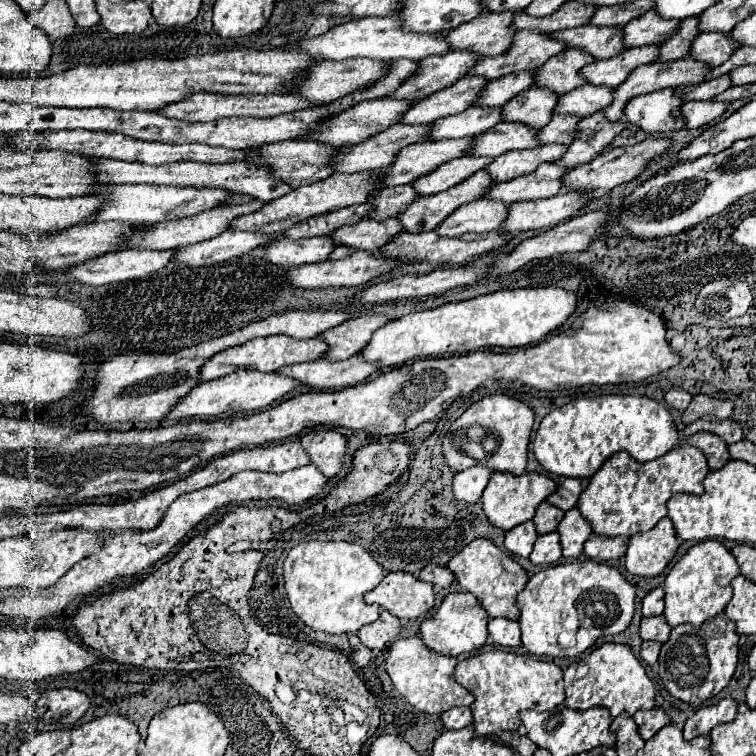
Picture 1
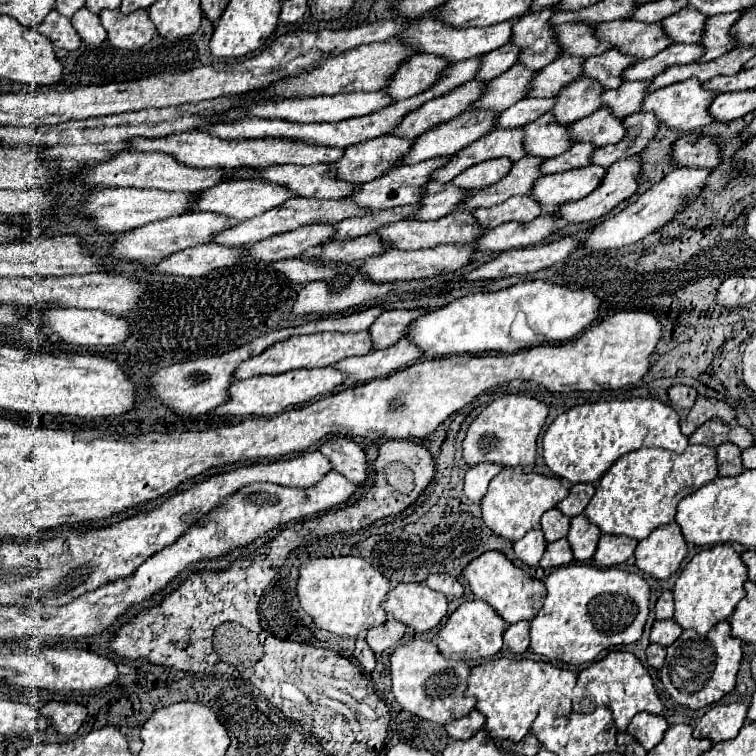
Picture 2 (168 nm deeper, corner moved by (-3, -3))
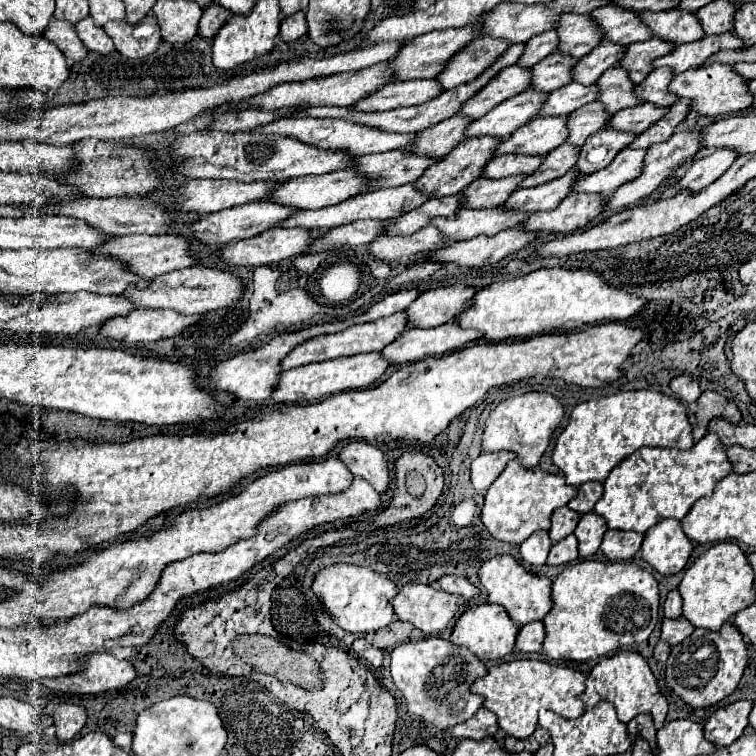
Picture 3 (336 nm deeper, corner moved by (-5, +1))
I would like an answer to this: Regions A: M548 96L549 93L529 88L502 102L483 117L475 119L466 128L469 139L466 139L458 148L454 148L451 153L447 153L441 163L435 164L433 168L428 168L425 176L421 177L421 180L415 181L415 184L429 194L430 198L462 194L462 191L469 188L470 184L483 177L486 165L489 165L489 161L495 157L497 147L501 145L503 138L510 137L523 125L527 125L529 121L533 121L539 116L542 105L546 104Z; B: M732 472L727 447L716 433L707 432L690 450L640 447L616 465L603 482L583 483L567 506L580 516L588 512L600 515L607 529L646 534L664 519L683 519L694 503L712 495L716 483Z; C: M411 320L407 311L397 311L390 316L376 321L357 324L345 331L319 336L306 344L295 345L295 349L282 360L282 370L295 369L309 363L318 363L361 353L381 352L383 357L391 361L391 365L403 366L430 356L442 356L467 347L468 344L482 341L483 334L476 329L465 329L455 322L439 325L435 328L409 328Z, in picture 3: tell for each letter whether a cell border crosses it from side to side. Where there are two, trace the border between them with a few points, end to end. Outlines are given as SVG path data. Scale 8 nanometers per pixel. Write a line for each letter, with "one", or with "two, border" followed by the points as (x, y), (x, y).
A: two, border (469, 138), (484, 134), (502, 138)
B: two, border (603, 482), (603, 493), (595, 503), (593, 511)
C: two, border (408, 327), (394, 340), (381, 352)

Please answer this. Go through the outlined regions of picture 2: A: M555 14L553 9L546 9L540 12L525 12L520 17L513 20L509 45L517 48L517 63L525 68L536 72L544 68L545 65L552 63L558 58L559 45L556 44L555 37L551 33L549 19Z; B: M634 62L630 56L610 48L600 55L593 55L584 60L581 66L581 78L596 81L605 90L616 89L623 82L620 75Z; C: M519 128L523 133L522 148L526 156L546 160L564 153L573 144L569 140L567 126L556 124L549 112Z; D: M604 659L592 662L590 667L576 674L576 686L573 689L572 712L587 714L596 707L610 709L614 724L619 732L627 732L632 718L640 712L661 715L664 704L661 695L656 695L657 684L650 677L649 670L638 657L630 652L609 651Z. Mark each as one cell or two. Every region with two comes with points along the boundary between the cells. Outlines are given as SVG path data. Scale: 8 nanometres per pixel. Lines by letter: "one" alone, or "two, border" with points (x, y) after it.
A: one
B: one
C: one
D: one

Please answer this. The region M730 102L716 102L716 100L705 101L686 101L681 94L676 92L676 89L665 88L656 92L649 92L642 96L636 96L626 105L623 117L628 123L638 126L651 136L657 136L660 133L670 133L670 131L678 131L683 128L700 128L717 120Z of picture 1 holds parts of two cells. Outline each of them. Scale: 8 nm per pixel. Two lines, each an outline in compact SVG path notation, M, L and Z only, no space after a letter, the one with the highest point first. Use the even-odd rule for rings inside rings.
M665 88L649 92L629 101L622 119L651 136L678 131L686 128L686 119L681 114L684 101L676 89Z
M714 99L705 101L685 100L681 107L681 114L686 119L687 128L697 129L717 120L727 110L729 104L730 102L716 102Z

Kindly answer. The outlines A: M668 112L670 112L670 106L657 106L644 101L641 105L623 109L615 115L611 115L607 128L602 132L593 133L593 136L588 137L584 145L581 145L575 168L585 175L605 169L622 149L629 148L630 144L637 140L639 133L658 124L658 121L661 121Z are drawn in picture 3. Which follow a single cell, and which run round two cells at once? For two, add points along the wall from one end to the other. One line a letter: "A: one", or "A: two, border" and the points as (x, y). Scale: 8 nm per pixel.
A: two, border (607, 128), (613, 127), (618, 130), (632, 131), (638, 134)

